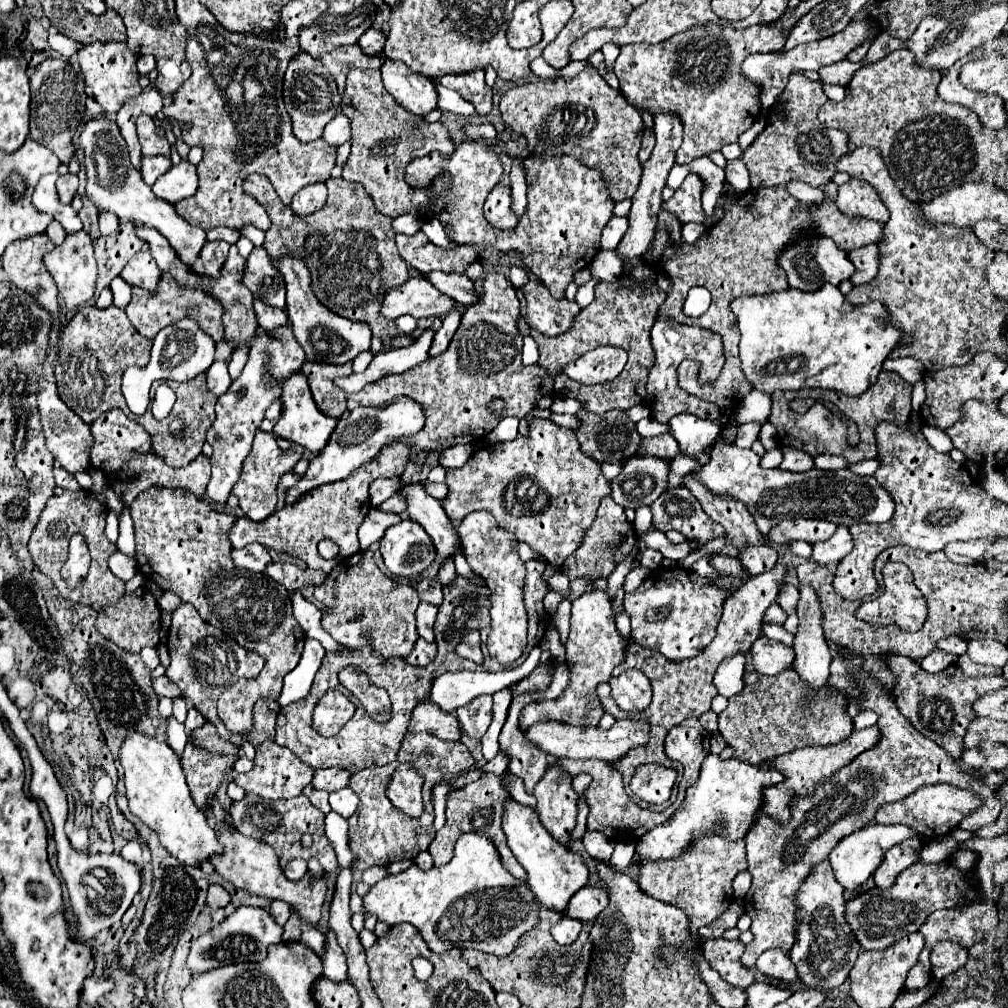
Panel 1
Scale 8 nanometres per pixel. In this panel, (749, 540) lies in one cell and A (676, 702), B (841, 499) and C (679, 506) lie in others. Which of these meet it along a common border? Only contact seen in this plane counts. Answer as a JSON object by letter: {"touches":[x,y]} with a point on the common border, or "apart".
{"A":{"touches":[764,572]},"B":{"touches":[736,499]},"C":{"touches":[712,518]}}

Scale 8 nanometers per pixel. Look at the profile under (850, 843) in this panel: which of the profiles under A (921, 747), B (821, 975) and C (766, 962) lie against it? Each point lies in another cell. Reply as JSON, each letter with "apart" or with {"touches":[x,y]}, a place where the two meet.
{"A":{"touches":[846,836]},"B":{"touches":[835,874]},"C":"apart"}

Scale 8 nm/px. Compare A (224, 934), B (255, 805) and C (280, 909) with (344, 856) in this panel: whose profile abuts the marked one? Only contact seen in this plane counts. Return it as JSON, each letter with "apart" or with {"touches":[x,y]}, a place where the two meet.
{"A":"apart","B":{"touches":[330,841]},"C":"apart"}

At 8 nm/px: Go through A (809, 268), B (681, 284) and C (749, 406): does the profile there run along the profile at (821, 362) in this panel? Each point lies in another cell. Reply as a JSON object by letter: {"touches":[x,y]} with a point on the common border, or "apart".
{"A":{"touches":[813,291]},"B":{"touches":[739,328]},"C":{"touches":[761,391]}}

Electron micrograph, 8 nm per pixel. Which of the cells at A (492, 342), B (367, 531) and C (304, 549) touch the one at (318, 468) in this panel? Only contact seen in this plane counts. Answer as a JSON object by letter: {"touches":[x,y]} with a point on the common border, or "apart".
{"A":{"touches":[391,403]},"B":"apart","C":{"touches":[342,478]}}

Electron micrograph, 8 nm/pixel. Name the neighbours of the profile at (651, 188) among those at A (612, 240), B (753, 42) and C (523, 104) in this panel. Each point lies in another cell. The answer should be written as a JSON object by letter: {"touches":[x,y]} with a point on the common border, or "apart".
{"A":{"touches":[624,234]},"B":{"touches":[682,129]},"C":{"touches":[639,181]}}

